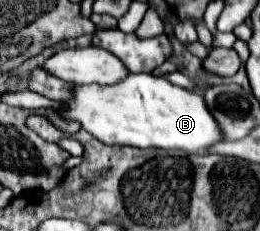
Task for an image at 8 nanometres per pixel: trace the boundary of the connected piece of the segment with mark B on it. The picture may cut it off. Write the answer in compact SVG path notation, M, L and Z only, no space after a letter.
M129 74L117 86L75 86L73 100L65 104L69 110L61 114L81 122L85 130L105 144L205 154L211 146L225 140L219 122L201 94L169 84L165 78L153 74Z

